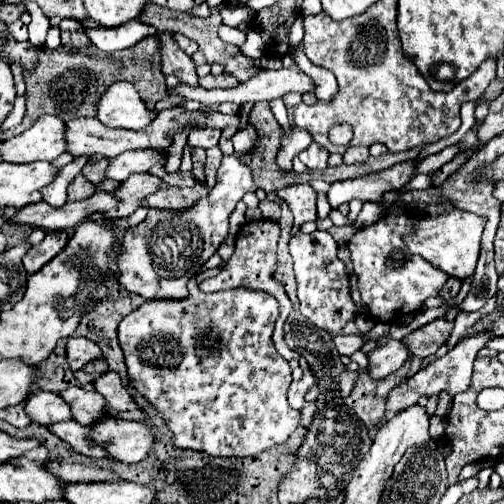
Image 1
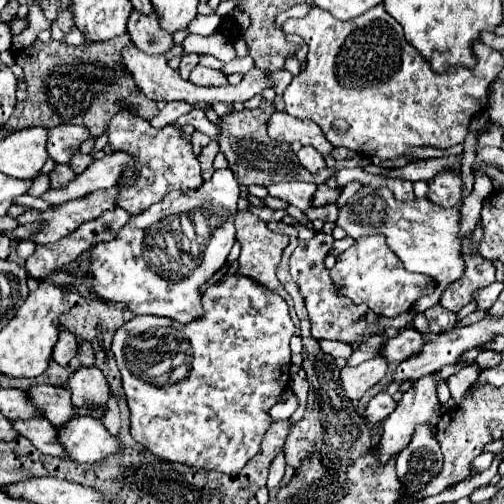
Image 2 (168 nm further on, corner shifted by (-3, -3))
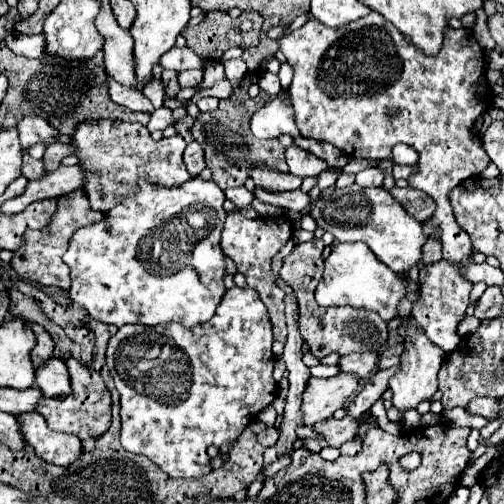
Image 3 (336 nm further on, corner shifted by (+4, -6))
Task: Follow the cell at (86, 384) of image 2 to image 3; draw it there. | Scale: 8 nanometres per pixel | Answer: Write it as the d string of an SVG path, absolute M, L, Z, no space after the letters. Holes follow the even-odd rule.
M51 358L45 366L37 368L37 386L47 398L63 398L71 394L69 370L63 360Z

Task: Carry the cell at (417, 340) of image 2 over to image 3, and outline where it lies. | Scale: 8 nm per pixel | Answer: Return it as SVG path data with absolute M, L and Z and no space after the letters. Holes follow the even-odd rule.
M373 350L373 352L353 352L353 354L347 354L339 360L339 366L343 372L353 372L357 374L359 378L369 378L371 372L377 370L377 364L379 364L379 352Z

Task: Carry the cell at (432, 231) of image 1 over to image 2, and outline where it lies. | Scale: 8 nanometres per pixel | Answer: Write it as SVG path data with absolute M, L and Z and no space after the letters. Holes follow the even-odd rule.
M362 185L346 205L338 207L336 225L346 231L348 237L360 239L368 235L384 235L388 247L396 253L396 257L404 263L406 271L424 273L436 279L435 292L423 296L413 305L416 312L426 309L439 302L442 291L448 283L456 281L464 273L464 259L460 255L460 213L458 207L438 207L428 199L414 199L408 203L396 201L388 187L374 189L372 185Z

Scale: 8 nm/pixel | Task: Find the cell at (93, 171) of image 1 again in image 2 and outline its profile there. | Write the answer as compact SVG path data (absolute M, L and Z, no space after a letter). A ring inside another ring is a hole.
M76 151L76 155L72 155L72 163L70 163L70 167L72 167L72 171L82 173L82 171L92 163L92 161L94 161L94 159L92 159L90 155L84 155L84 153Z

